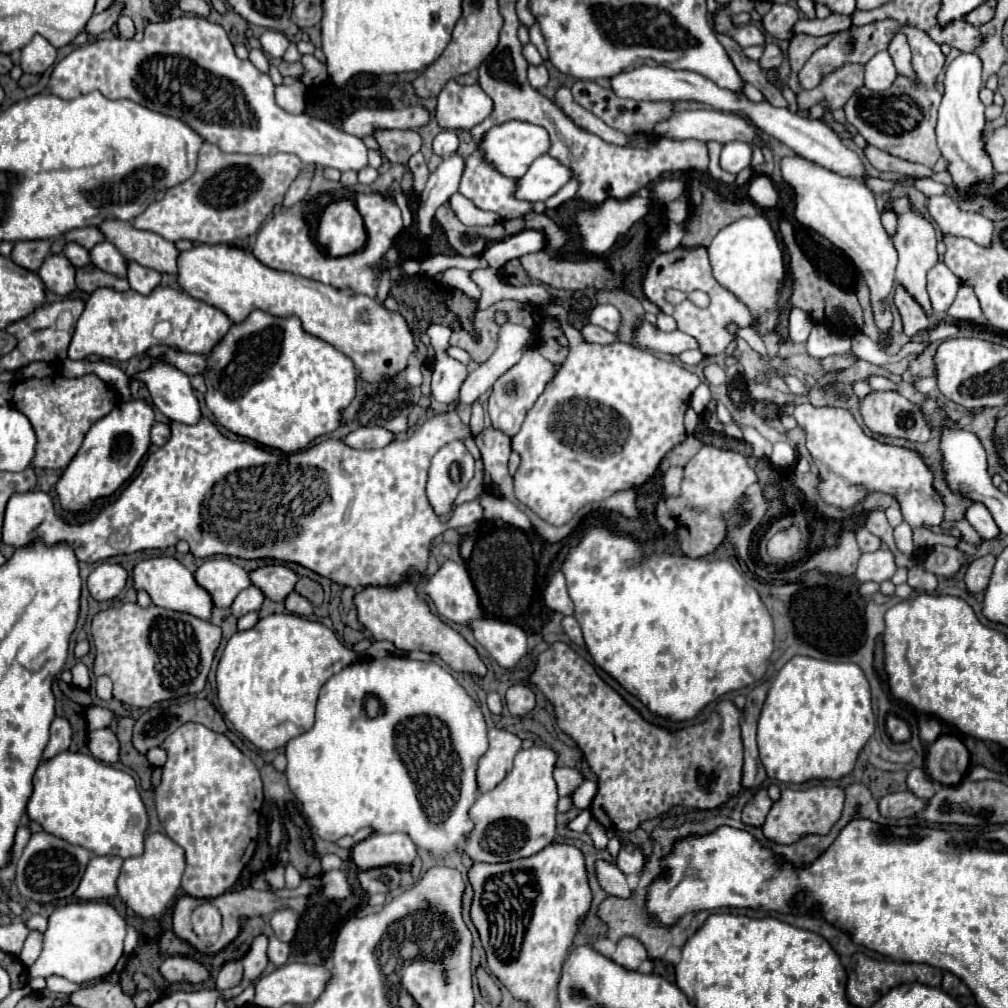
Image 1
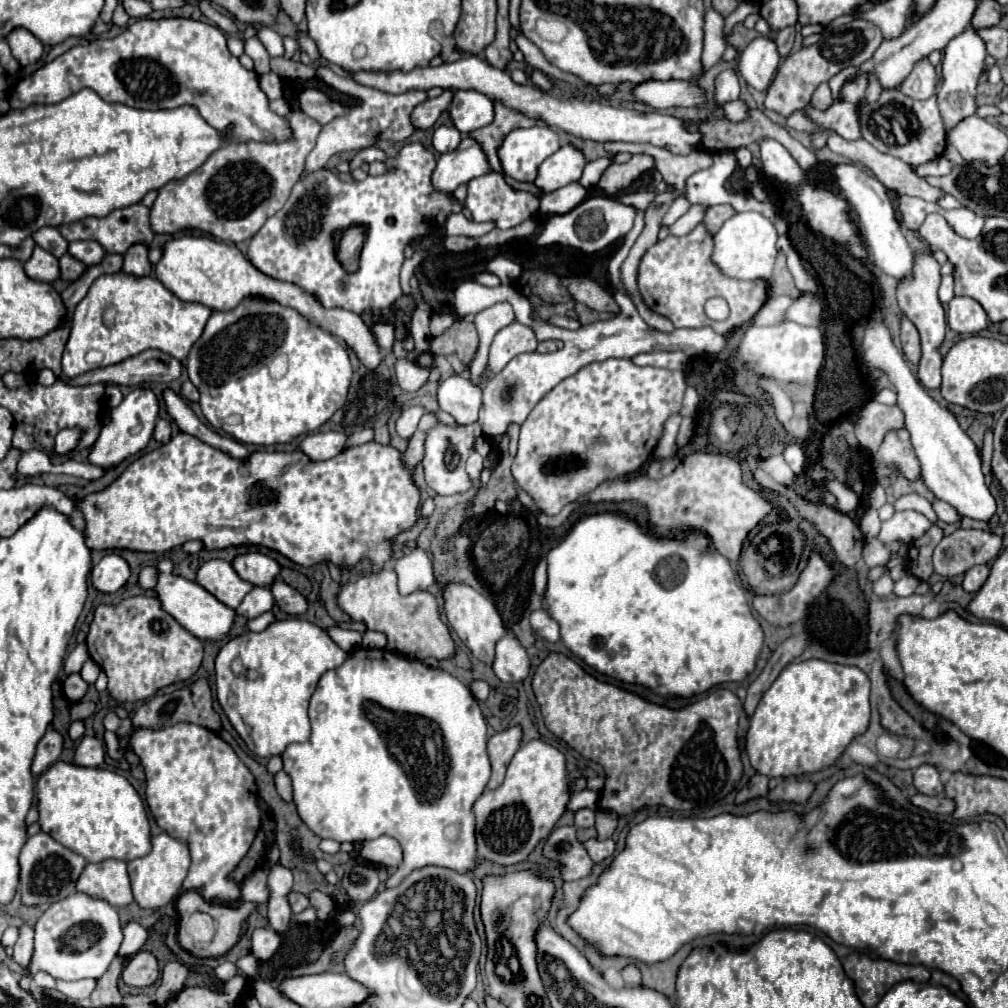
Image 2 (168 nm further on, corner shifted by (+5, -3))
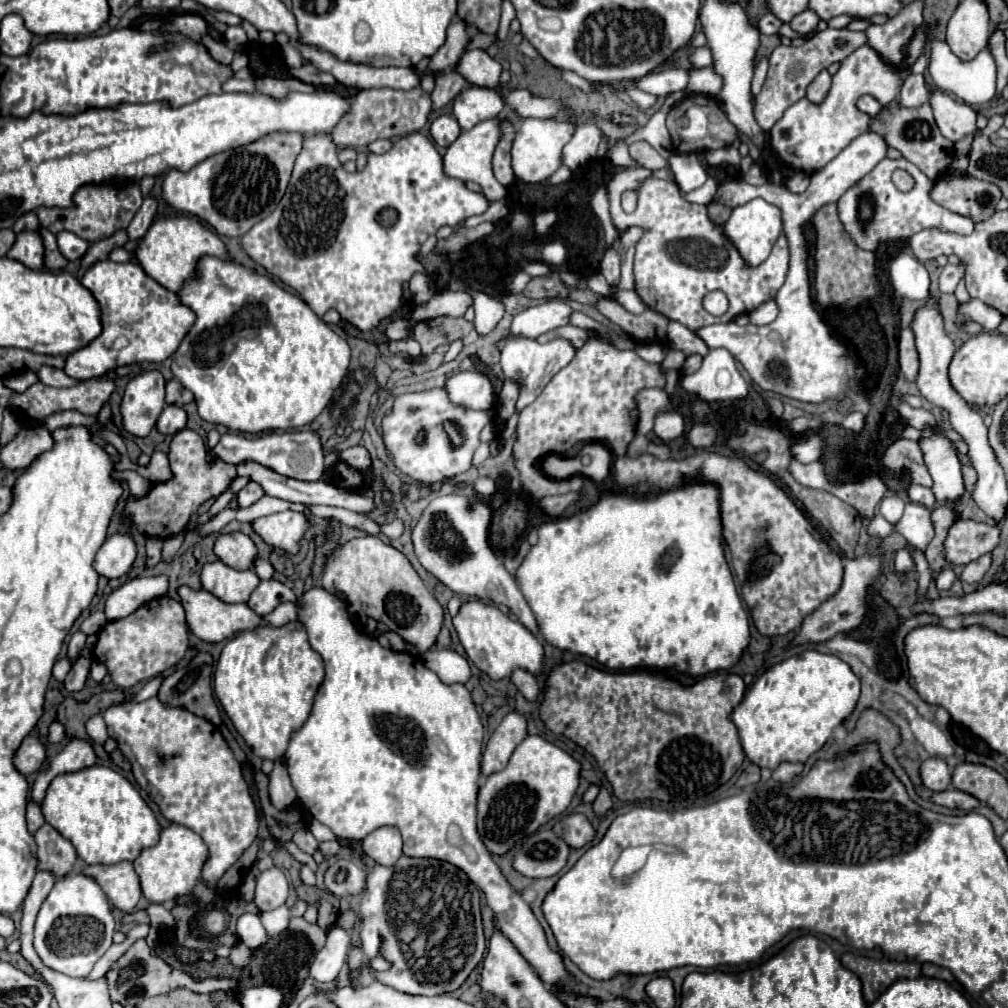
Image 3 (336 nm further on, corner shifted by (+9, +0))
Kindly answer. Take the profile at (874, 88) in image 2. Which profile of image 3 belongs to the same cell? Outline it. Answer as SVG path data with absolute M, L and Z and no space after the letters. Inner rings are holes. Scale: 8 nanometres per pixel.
M862 96L862 98L858 100L858 108L860 108L862 112L866 112L868 116L876 116L882 106L880 106L880 102L878 102L874 96Z

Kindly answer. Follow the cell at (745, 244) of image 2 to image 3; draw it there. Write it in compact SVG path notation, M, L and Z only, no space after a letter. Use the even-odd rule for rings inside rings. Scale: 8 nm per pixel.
M754 198L748 204L734 208L732 214L730 214L730 218L722 224L722 230L724 230L724 236L736 246L736 250L742 256L744 264L748 268L754 268L754 266L762 264L768 258L774 242L782 234L780 210L776 206L772 206L772 204L768 204L762 198Z

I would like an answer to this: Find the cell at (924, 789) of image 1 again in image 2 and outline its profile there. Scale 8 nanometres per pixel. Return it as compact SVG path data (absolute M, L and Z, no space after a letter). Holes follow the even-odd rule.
M920 765L914 771L914 785L924 795L942 795L944 785L940 781L940 771L934 765Z

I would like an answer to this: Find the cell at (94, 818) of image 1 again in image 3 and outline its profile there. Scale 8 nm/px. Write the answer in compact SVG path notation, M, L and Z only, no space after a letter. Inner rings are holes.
M106 766L58 774L46 790L42 814L52 828L72 842L86 864L132 862L142 848L154 846L160 836L160 824L138 790L122 774Z

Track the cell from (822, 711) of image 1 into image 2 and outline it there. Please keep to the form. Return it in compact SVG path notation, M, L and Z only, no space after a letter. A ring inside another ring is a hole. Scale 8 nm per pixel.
M808 659L790 663L762 695L746 735L752 767L768 777L798 777L832 765L870 721L870 679L858 667Z

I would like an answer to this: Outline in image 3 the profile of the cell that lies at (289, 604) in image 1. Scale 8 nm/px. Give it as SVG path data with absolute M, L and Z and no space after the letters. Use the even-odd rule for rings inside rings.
M258 558L258 560L256 560L254 572L258 574L260 580L270 580L270 578L274 578L274 568L272 568L272 564L270 564L268 560L264 560L264 558Z

